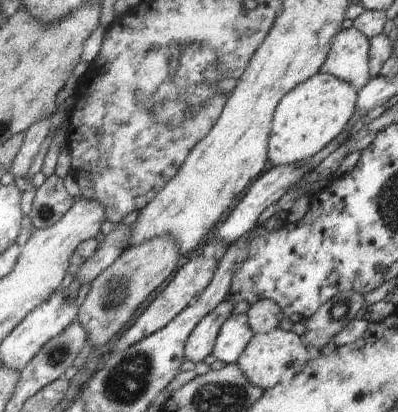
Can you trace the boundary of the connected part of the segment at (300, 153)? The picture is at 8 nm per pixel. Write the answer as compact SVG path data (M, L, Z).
M317 72L283 96L270 121L266 158L274 166L296 164L327 146L354 114L356 90L344 81Z

